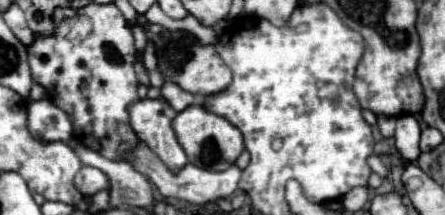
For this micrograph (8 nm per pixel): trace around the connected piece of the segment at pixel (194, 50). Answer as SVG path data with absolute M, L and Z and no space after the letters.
M164 30L154 38L156 42L156 54L158 54L158 66L164 72L166 80L176 82L182 90L198 96L210 96L226 90L232 82L230 68L222 62L214 46L202 46L196 38L192 38L186 32L168 32Z

